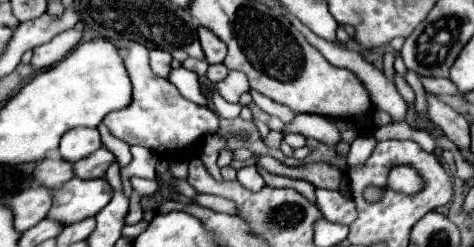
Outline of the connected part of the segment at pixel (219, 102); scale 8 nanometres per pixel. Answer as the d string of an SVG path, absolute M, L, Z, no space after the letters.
M212 86L212 102L216 113L224 118L236 118L240 114L240 110L242 110L239 103L226 102L222 96L218 96L214 86Z

